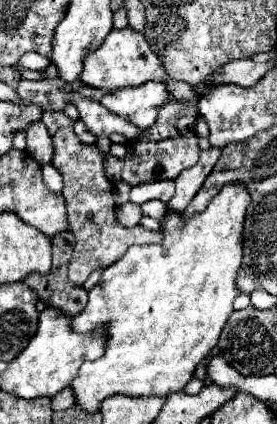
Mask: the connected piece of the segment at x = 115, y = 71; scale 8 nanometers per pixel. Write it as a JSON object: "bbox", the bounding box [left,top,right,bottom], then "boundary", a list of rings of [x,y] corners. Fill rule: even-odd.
{"bbox":[81,26,179,92],"boundary":[[[131,26],[121,28],[121,30],[113,28],[107,34],[105,42],[97,50],[85,54],[83,64],[85,64],[85,70],[81,74],[81,82],[87,84],[87,86],[101,88],[101,90],[117,90],[117,88],[139,86],[139,84],[145,84],[149,80],[163,80],[167,84],[167,90],[171,90],[171,92],[177,92],[177,88],[179,88],[179,82],[165,74],[161,60],[157,58],[157,54],[153,54],[153,50],[145,42],[143,34],[133,30]]]}

